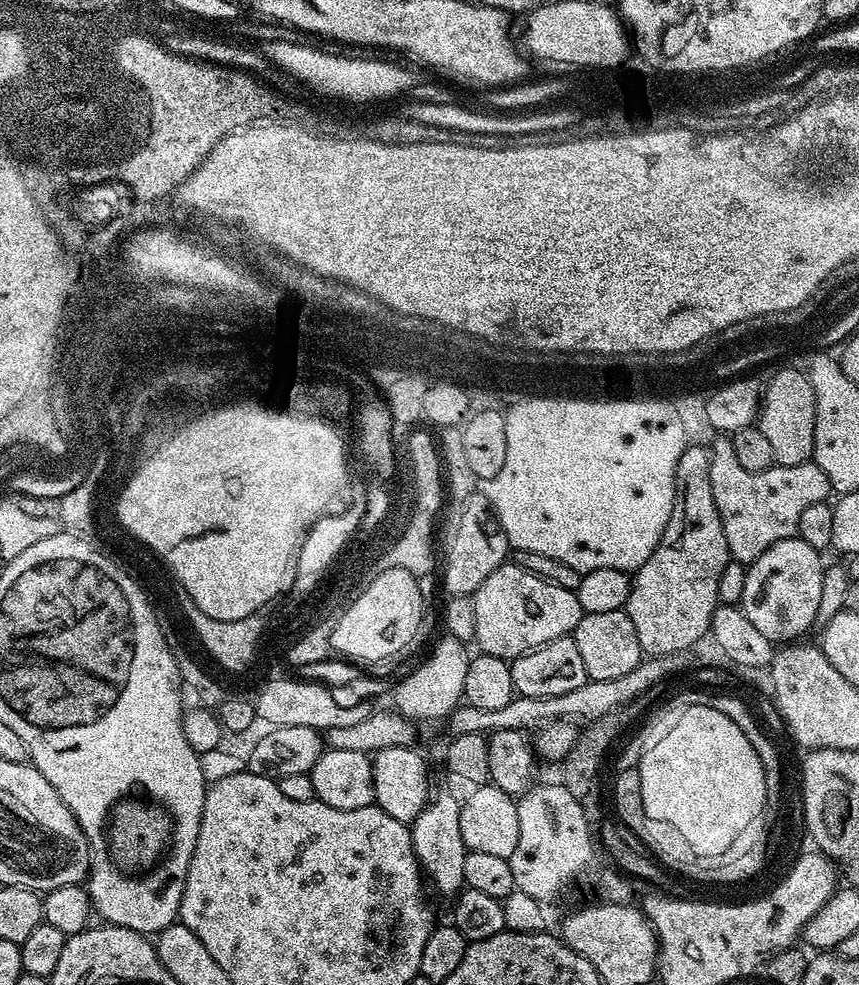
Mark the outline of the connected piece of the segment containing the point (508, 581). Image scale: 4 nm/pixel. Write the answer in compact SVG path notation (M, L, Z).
M505 562L478 586L471 597L474 606L475 647L485 656L513 661L551 640L567 636L578 626L580 603L575 592L530 574L515 562Z

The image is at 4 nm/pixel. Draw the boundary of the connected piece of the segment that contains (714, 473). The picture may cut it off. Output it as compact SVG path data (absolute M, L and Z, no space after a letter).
M731 439L716 440L710 444L710 487L714 490L714 502L718 506L718 514L722 518L722 530L726 534L726 542L731 559L749 566L772 544L796 532L798 518L802 518L802 510L818 500L828 500L830 485L828 475L815 462L803 464L773 463L766 468L757 468L748 472L746 466L738 462L734 454Z

